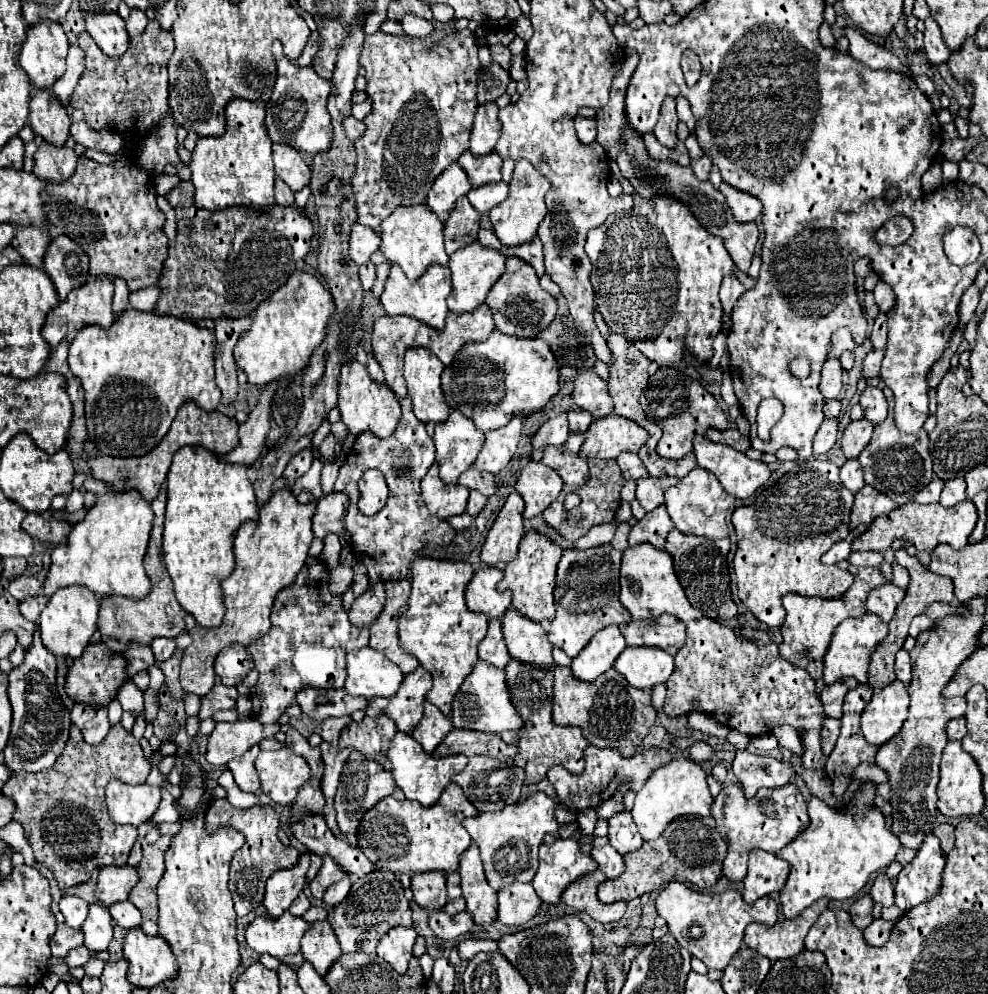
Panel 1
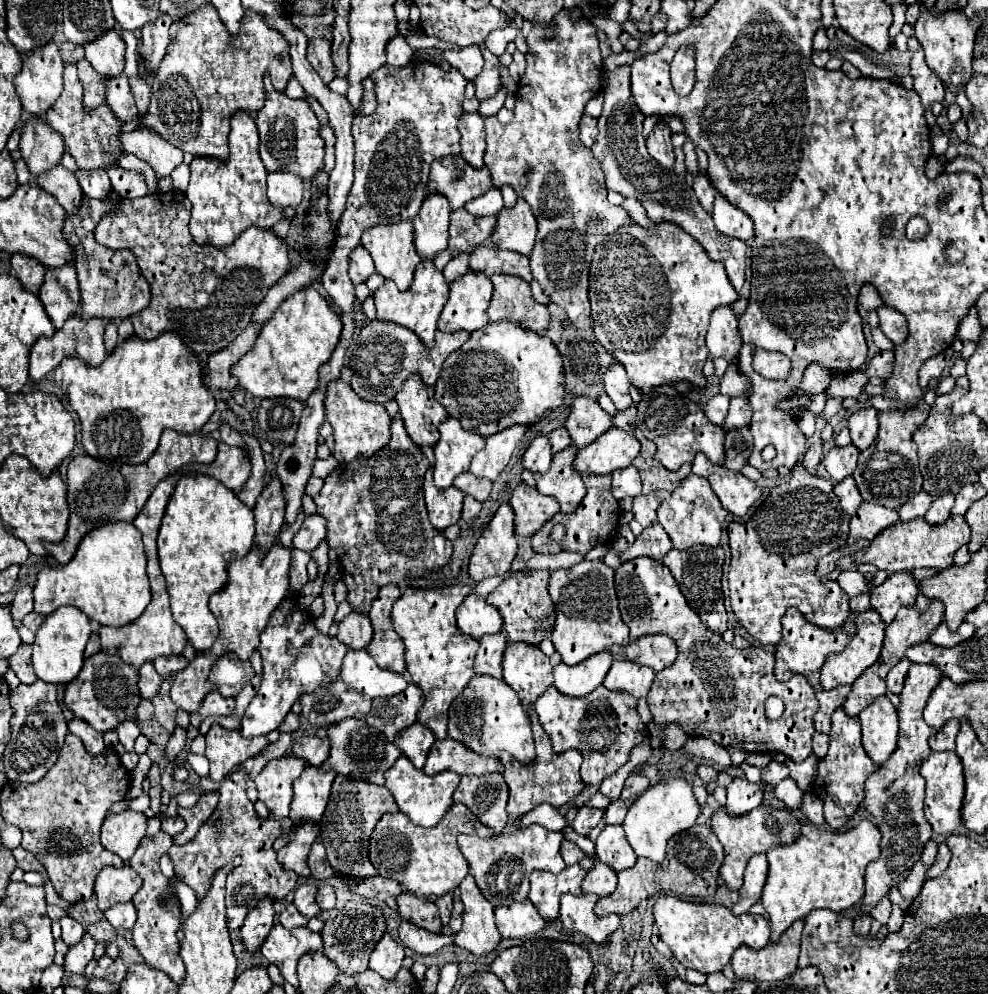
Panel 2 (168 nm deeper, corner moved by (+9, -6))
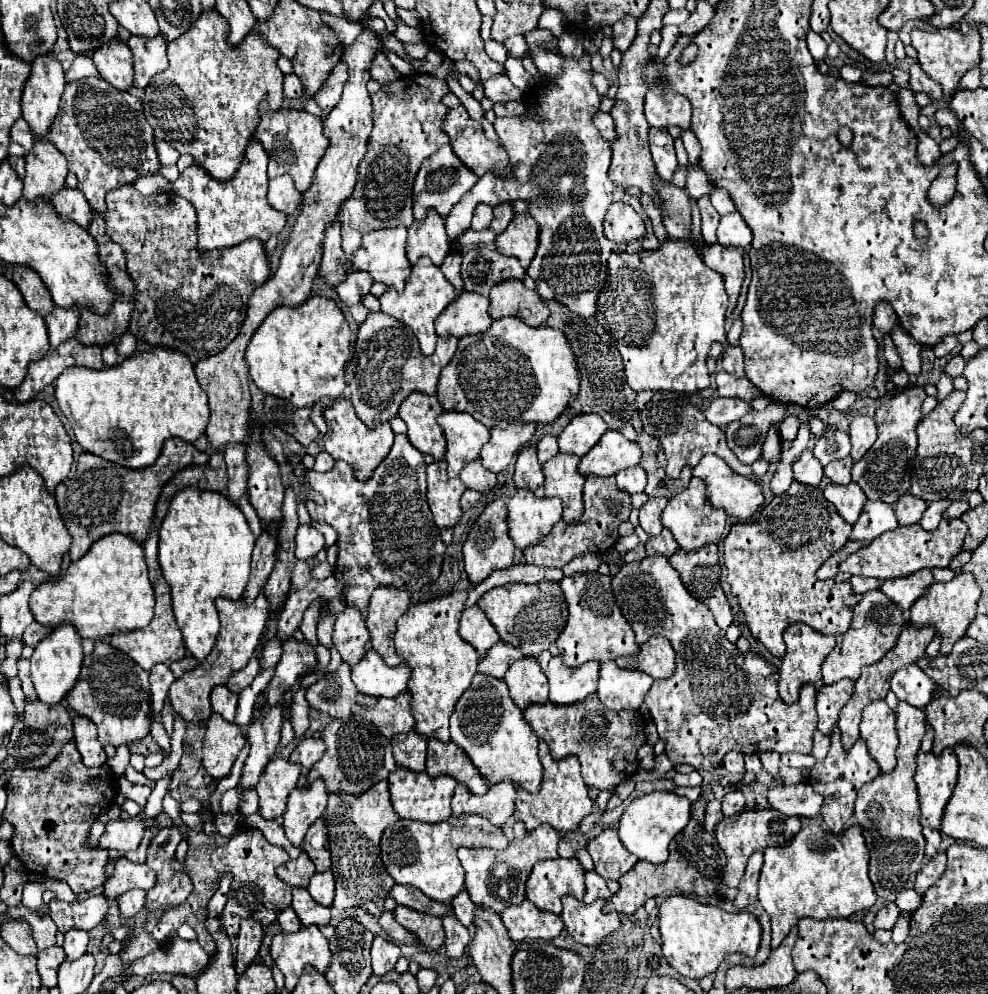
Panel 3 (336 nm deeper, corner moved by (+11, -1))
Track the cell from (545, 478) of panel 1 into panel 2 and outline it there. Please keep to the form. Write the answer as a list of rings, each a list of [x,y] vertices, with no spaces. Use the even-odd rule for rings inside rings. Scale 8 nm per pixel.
[[[519,482],[509,500],[515,512],[515,534],[533,536],[549,518],[559,512],[557,498],[537,492],[537,488]]]

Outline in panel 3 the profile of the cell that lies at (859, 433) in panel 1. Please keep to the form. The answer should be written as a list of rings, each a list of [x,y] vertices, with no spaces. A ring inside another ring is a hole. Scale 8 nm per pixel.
[[[847,457],[847,459],[841,459],[841,461],[829,463],[823,471],[831,479],[831,483],[847,485],[847,483],[851,483],[851,467],[853,467],[853,459]]]

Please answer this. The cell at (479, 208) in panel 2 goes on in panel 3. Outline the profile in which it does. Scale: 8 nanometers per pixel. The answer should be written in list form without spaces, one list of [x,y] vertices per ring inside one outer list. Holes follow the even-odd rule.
[[[481,203],[481,205],[475,209],[475,213],[473,213],[471,229],[473,229],[473,231],[483,231],[483,229],[487,229],[487,227],[491,225],[491,221],[493,221],[493,209],[487,207],[485,203]]]

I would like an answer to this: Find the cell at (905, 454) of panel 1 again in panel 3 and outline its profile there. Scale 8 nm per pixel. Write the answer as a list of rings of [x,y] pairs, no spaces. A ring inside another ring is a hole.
[[[909,387],[897,395],[893,395],[889,401],[885,401],[875,415],[875,423],[879,429],[879,437],[873,443],[871,451],[853,465],[853,481],[865,491],[869,499],[879,499],[889,505],[893,505],[899,497],[909,493],[909,471],[911,463],[915,459],[917,449],[917,433],[915,427],[921,415],[921,405],[925,401],[923,387]]]

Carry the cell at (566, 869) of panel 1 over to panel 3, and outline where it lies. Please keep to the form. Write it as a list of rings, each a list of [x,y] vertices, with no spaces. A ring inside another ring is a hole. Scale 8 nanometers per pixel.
[[[575,859],[539,861],[527,879],[527,901],[541,911],[561,913],[561,897],[571,895],[583,899],[583,869]]]

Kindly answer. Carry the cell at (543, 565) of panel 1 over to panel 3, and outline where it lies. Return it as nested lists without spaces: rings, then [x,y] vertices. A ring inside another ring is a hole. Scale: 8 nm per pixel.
[[[543,581],[535,585],[509,583],[503,587],[495,587],[487,591],[477,601],[477,605],[497,629],[501,641],[511,643],[513,647],[523,651],[527,657],[535,657],[541,651],[549,649],[557,641],[559,633],[563,631],[569,615],[563,591],[559,583],[553,583],[553,581]]]

